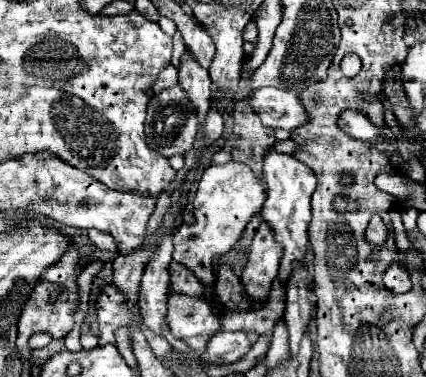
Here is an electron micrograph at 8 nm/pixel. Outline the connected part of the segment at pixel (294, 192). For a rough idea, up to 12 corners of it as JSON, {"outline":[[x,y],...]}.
{"outline":[[268,152],[262,220],[282,244],[278,280],[306,260],[314,172]]}

